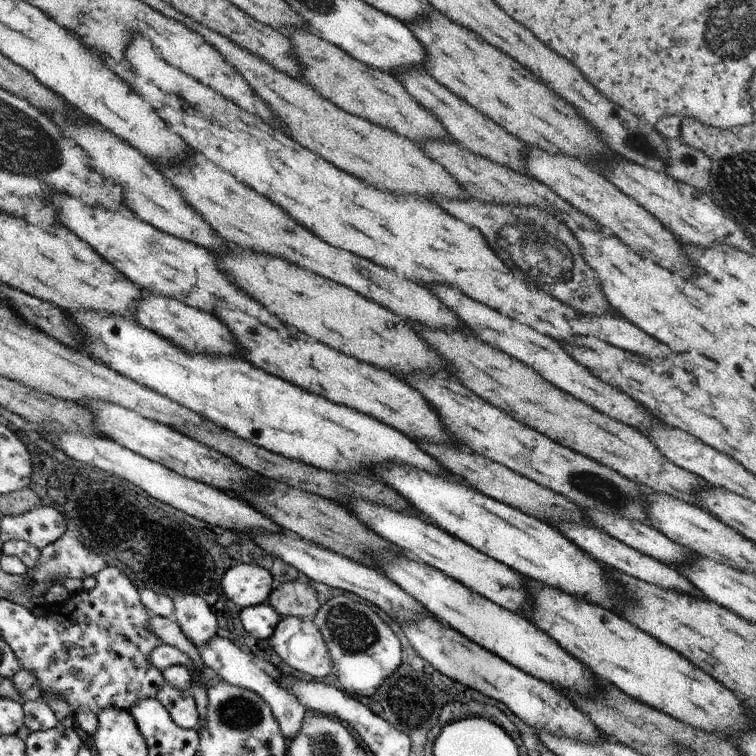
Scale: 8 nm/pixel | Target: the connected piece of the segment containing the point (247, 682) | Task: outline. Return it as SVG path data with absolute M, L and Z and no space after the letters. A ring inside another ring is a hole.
M217 634L210 642L204 643L197 649L199 650L203 664L206 667L213 668L222 677L222 681L257 692L263 697L271 705L272 712L275 713L276 720L279 721L279 727L283 728L284 736L288 737L288 740L292 740L301 731L303 720L309 712L293 694L290 694L280 684L280 680L276 680L266 672L260 670L252 662L250 654L248 656L248 654L242 652L224 634Z

